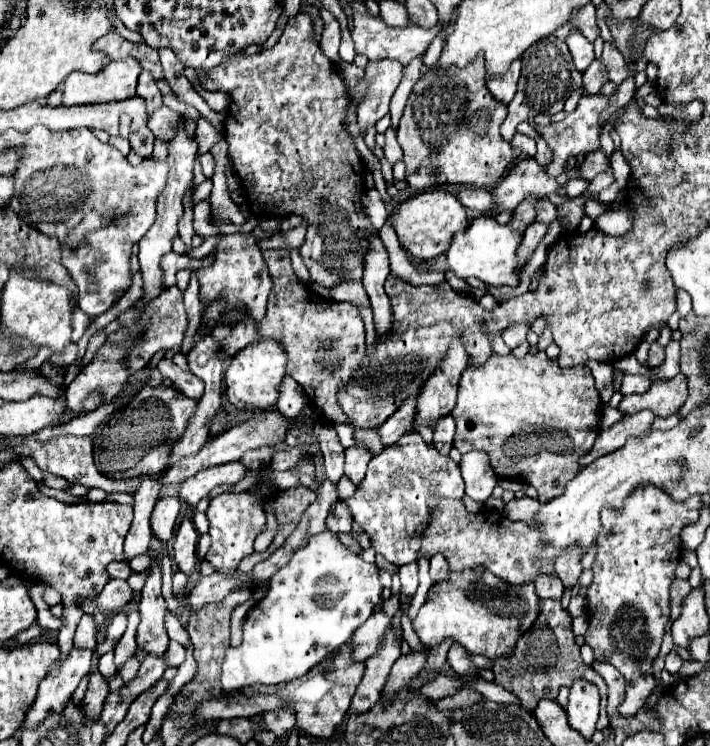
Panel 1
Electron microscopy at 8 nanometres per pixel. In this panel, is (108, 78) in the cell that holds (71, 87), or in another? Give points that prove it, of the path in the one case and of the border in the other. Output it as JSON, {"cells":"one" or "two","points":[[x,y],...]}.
{"cells":"one","points":[[93,91]]}

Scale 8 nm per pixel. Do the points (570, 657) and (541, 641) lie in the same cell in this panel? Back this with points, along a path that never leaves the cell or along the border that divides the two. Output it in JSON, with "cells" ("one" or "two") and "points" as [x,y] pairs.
{"cells":"one","points":[[553,650]]}

